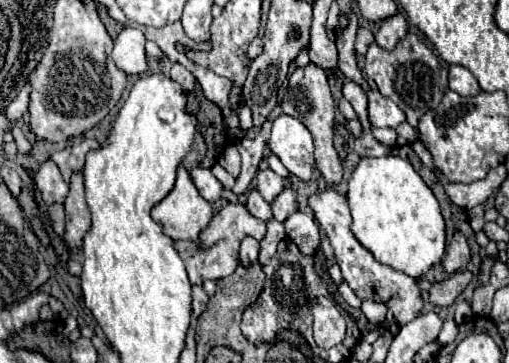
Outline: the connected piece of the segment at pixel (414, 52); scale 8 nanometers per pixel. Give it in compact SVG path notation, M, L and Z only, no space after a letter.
M407 33L391 51L381 49L373 41L365 57L365 73L371 81L375 81L383 97L393 99L405 111L407 121L413 127L417 127L417 121L423 113L439 105L447 89L445 65L439 61L439 57L433 55L433 51L415 33Z

